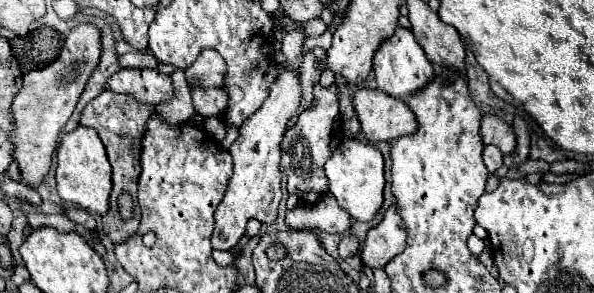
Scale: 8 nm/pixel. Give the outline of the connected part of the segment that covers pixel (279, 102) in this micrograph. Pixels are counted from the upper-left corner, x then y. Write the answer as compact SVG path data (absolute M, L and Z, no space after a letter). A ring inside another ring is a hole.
M294 28L284 34L282 52L288 58L284 64L284 72L270 88L268 100L256 110L242 126L242 134L230 146L230 154L234 158L234 176L228 184L226 196L216 210L216 228L212 232L212 248L216 250L230 250L240 242L246 234L246 224L250 220L260 220L262 224L274 224L278 218L278 204L282 198L280 192L280 144L286 132L286 122L296 114L298 104L302 100L298 74L300 74L300 48L304 44L304 34L300 28Z

